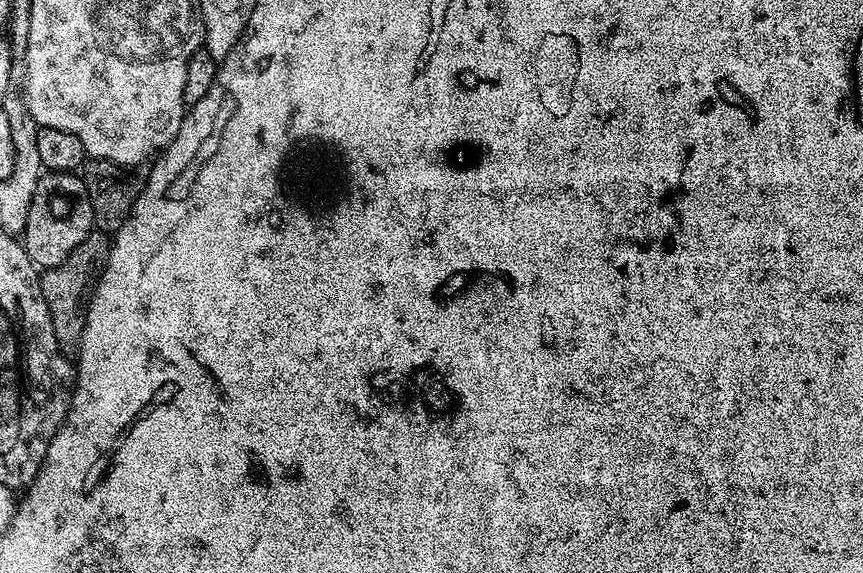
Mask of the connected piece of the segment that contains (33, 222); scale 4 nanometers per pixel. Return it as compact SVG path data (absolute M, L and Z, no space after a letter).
M45 171L34 190L34 202L30 202L30 214L22 233L22 243L32 263L43 270L66 262L74 246L78 246L78 242L92 231L90 194L83 179L71 172Z

